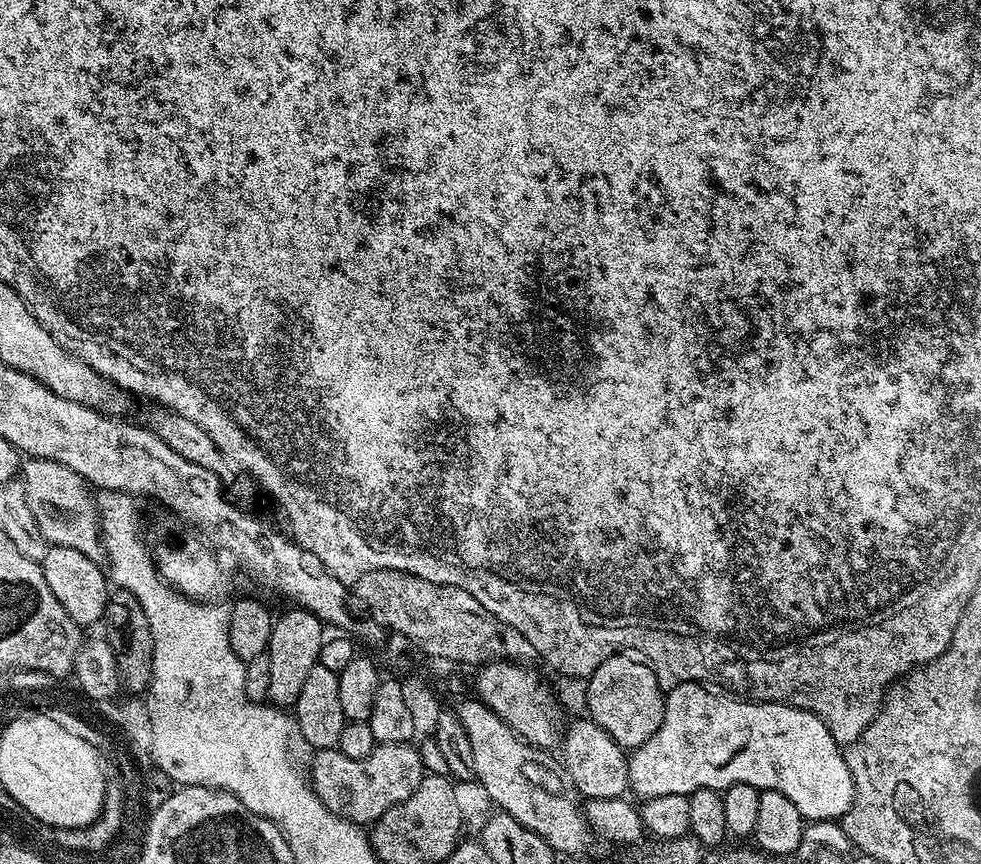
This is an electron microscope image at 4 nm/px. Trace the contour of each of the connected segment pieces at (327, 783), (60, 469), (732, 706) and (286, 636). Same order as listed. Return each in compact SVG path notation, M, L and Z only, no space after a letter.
M415 743L377 744L366 758L346 758L339 747L321 748L310 767L312 788L334 814L361 826L371 825L398 802L406 802L426 775L420 749Z
M28 458L22 464L22 483L30 510L34 510L34 522L38 522L38 530L42 530L49 545L70 546L97 562L105 559L98 500L85 480L58 462Z
M700 682L667 689L658 730L631 753L628 762L630 788L640 795L641 801L658 798L662 794L689 797L703 788L723 790L735 784L745 784L765 792L786 794L808 822L839 821L848 813L856 793L852 775L844 761L841 745L836 743L828 727L816 715L801 708L791 708L789 704L757 702L732 694L719 696L716 692L719 691Z
M295 606L289 607L289 612L284 612L275 617L272 621L272 633L270 634L270 642L268 643L267 656L270 658L270 690L268 691L268 700L271 701L275 707L281 710L291 709L298 702L298 694L302 694L302 682L306 682L306 674L310 674L310 670L314 670L314 666L320 663L320 651L326 639L326 625L323 620L317 618L314 614L307 612L305 608L298 608Z

